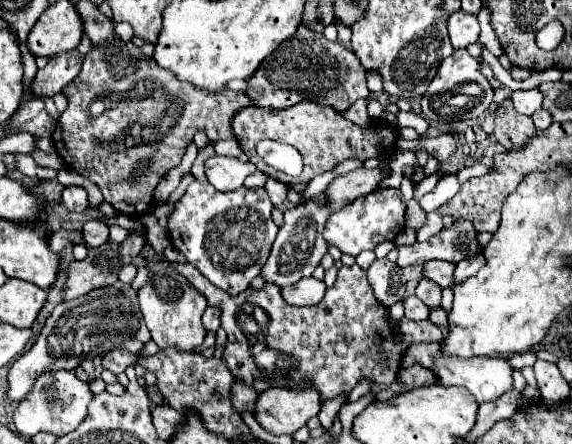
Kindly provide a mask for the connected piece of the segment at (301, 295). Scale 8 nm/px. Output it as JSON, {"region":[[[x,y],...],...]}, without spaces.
{"region":[[[305,277],[305,279],[299,279],[297,283],[293,285],[287,285],[281,289],[281,295],[283,299],[289,303],[289,305],[315,305],[321,301],[321,297],[325,295],[325,283],[323,281],[317,281],[315,277]]]}

